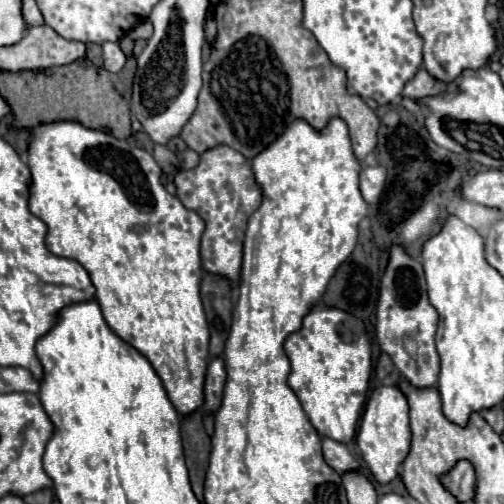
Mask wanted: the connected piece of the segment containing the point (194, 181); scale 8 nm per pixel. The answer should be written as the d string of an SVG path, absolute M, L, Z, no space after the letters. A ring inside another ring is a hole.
M219 144L205 150L199 156L199 164L191 170L179 170L175 174L177 198L185 208L197 212L205 220L205 232L201 236L201 266L209 274L227 278L231 284L239 282L241 260L243 260L243 232L247 228L249 216L261 204L261 186L257 184L251 162L229 148Z

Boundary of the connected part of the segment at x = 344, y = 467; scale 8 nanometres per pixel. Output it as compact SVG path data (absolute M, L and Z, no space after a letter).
M321 438L321 444L323 444L323 458L335 472L343 474L343 472L359 468L357 460L351 456L351 452L347 450L345 444L335 442L331 438Z

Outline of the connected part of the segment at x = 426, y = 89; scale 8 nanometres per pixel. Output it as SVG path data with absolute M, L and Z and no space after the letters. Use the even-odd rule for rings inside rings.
M421 66L419 70L417 70L417 74L405 84L405 88L403 88L403 96L409 96L409 98L413 98L413 100L417 100L417 98L423 98L423 96L435 96L435 94L439 94L439 90L443 90L443 82L441 80L437 80L435 76L431 76L427 70L425 70L425 66Z

